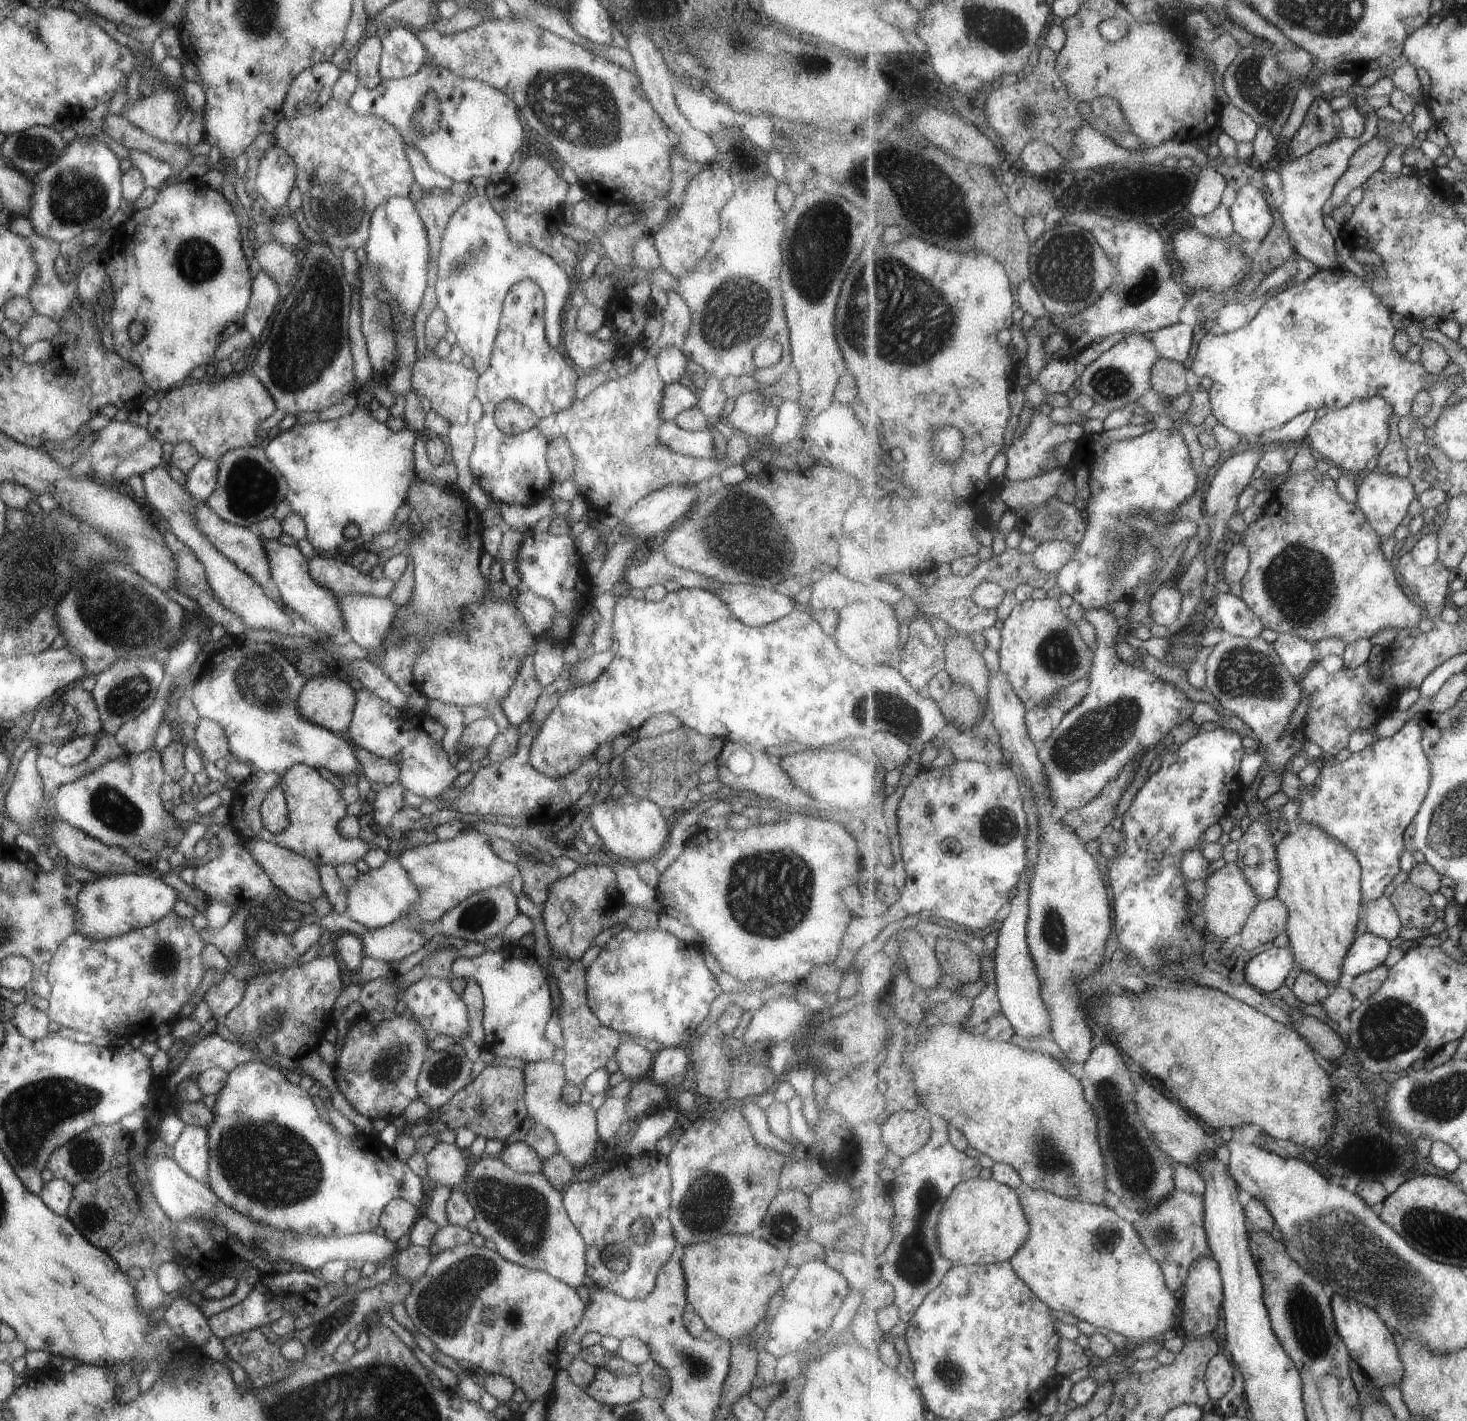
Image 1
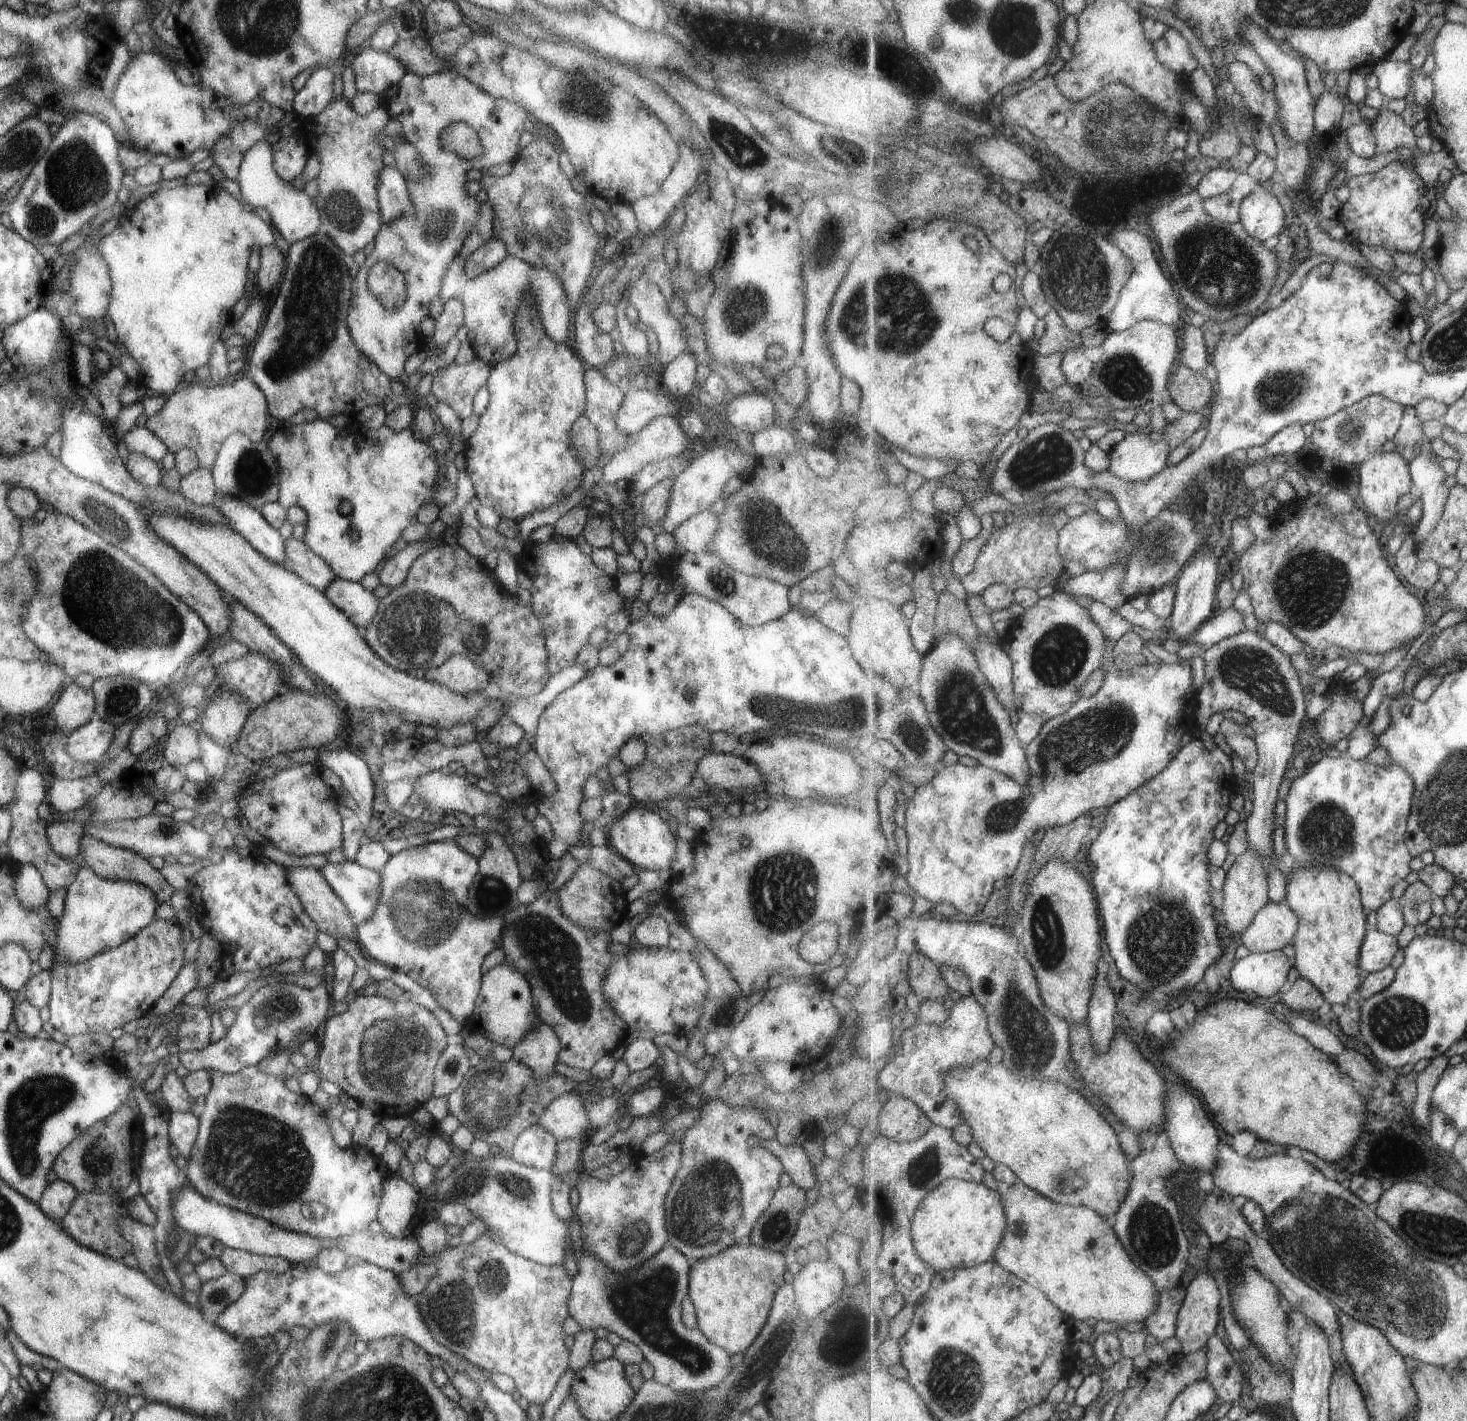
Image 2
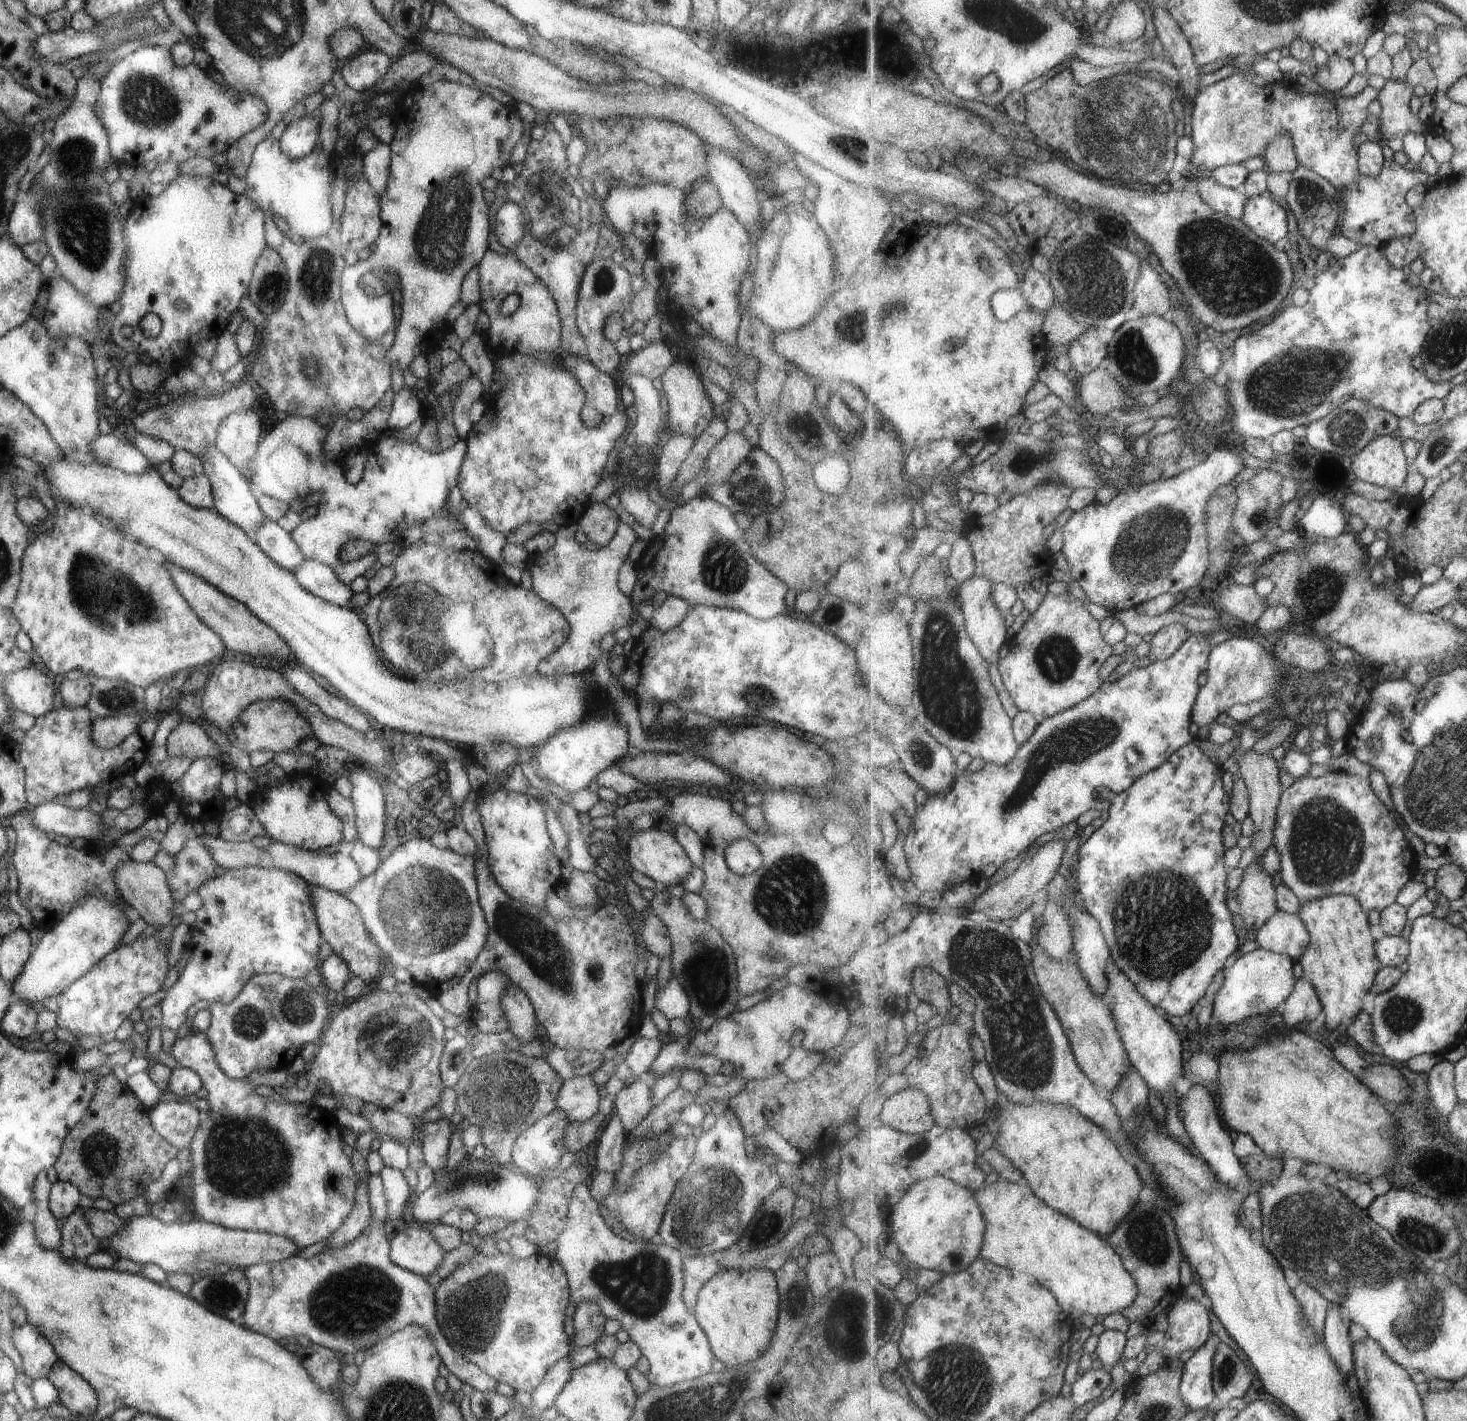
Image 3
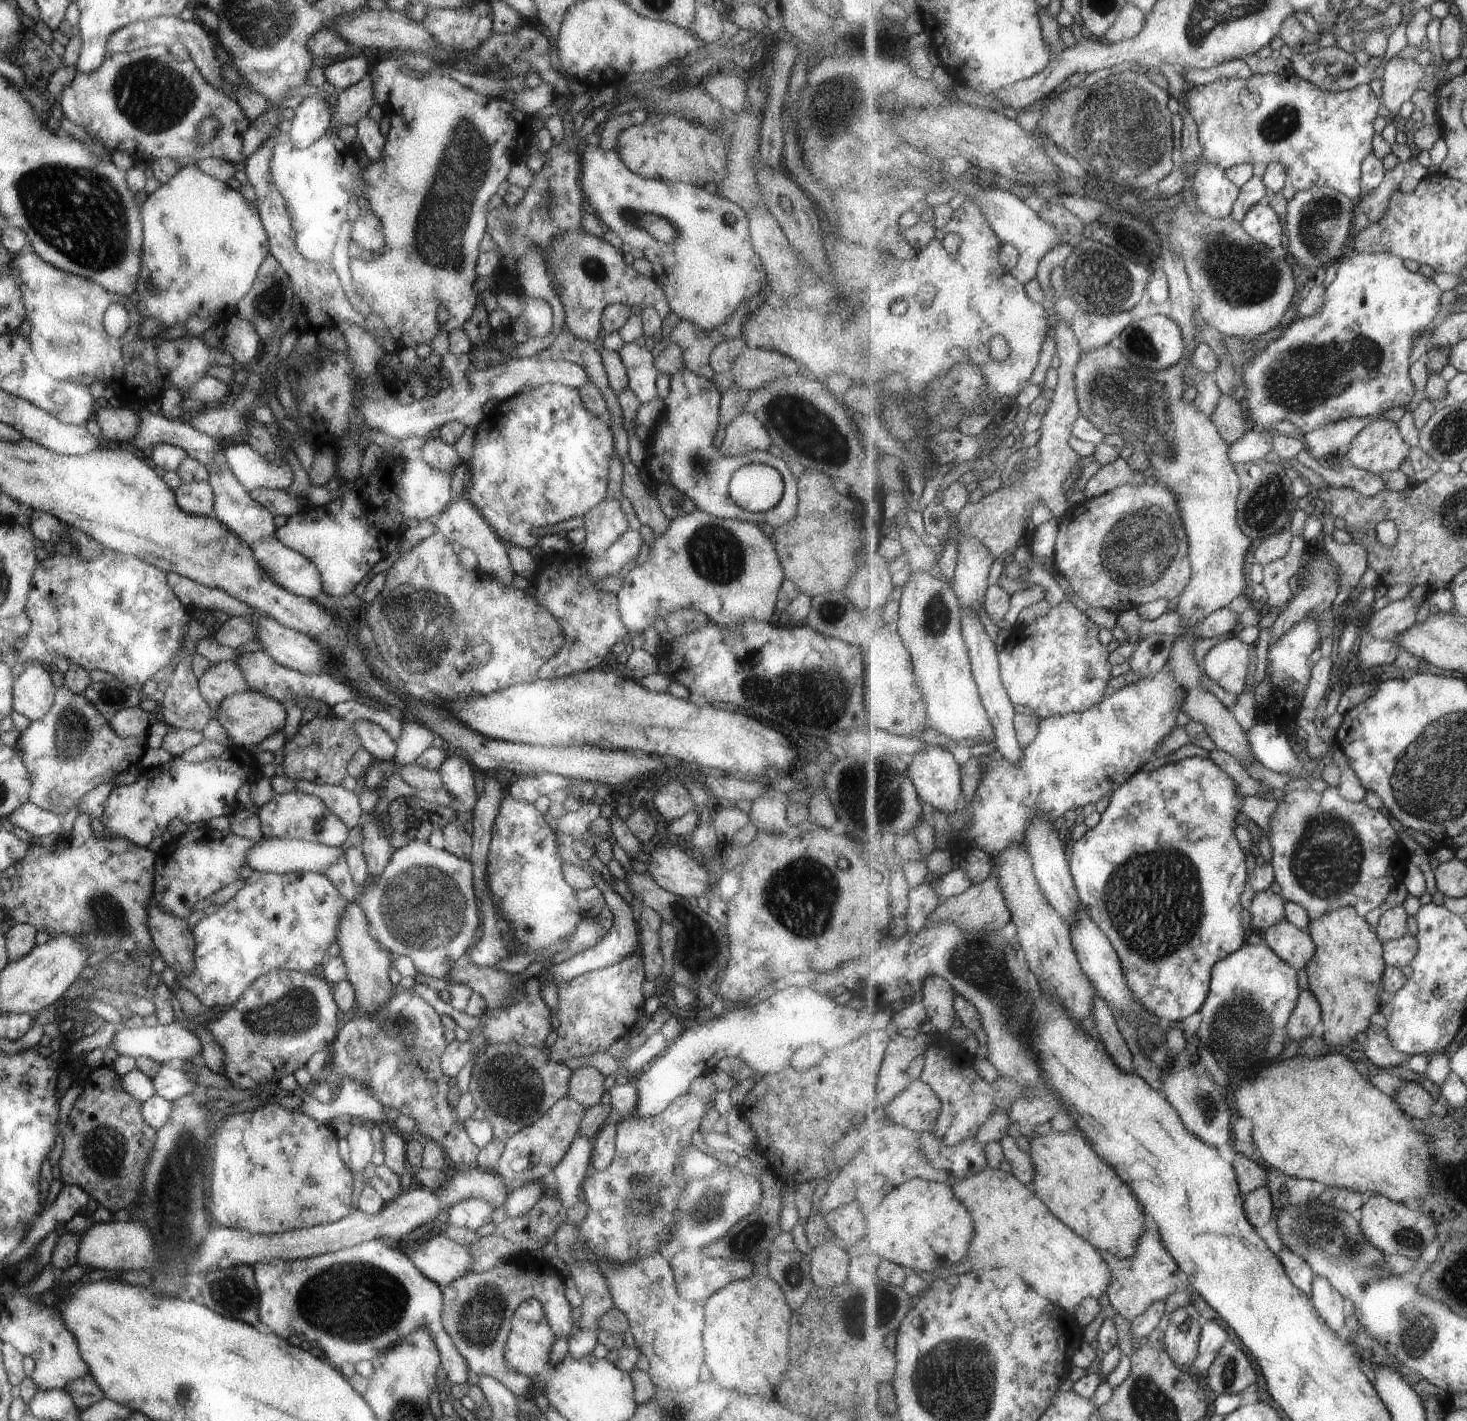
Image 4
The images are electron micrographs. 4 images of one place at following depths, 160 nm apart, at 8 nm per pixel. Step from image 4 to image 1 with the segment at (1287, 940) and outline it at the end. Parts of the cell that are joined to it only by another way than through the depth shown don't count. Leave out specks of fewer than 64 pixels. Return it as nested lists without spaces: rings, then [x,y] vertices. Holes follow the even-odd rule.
[[[1281,899],[1260,900],[1240,935],[1240,945],[1245,951],[1261,944],[1273,942],[1279,934],[1287,932],[1290,914]]]

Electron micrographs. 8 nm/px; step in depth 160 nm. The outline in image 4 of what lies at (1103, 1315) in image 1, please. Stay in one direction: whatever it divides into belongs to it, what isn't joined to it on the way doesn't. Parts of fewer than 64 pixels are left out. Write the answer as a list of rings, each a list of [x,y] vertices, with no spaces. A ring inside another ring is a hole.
[[[987,1167],[968,1177],[956,1178],[950,1182],[949,1186],[954,1190],[955,1196],[969,1208],[974,1216],[975,1234],[970,1248],[966,1257],[963,1257],[959,1264],[955,1264],[959,1268],[959,1272],[965,1273],[969,1270],[973,1271],[975,1268],[1011,1268],[1025,1282],[1033,1284],[1043,1296],[1055,1301],[1057,1306],[1070,1313],[1074,1312],[1075,1308],[1085,1300],[1085,1297],[1099,1298],[1102,1292],[1110,1289],[1110,1282],[1114,1281],[1114,1274],[1110,1270],[1109,1263],[1103,1260],[1103,1252],[1055,1216],[1034,1188],[1023,1184],[1013,1172]]]

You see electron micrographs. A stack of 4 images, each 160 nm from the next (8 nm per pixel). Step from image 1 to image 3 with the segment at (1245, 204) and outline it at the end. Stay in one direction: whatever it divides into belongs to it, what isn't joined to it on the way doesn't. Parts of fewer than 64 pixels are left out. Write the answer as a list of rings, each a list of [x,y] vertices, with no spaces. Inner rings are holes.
[[[1263,196],[1248,199],[1242,219],[1255,234],[1273,244],[1289,236],[1289,216],[1273,199]]]

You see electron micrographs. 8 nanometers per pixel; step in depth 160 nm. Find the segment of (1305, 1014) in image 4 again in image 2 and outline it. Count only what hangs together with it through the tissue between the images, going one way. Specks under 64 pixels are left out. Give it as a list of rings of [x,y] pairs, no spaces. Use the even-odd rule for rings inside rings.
[[[1299,977],[1283,995],[1285,1004],[1295,1012],[1313,1012],[1325,1004],[1321,991],[1306,978]]]

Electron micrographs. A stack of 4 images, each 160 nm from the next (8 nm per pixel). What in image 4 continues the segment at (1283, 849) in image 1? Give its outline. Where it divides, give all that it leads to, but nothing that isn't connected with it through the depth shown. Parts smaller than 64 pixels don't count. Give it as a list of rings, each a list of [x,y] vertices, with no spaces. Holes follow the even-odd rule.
[[[1343,907],[1324,914],[1317,920],[1311,921],[1309,930],[1315,941],[1317,953],[1305,970],[1309,989],[1319,1000],[1322,1008],[1323,1039],[1327,1045],[1345,1046],[1353,1042],[1359,1032],[1366,1032],[1372,1025],[1373,1014],[1377,1014],[1382,1008],[1379,994],[1384,990],[1384,970],[1387,965],[1384,958],[1384,943],[1366,917],[1359,914],[1355,907]]]

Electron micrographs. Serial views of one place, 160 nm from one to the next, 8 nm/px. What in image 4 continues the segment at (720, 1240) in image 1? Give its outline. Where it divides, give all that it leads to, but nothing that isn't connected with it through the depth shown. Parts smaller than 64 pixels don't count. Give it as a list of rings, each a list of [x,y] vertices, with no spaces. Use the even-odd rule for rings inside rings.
[[[751,1273],[742,1279],[726,1284],[703,1301],[704,1323],[702,1328],[703,1362],[720,1387],[737,1395],[759,1396],[762,1401],[773,1401],[775,1386],[787,1368],[787,1328],[789,1307],[781,1287],[765,1273]]]

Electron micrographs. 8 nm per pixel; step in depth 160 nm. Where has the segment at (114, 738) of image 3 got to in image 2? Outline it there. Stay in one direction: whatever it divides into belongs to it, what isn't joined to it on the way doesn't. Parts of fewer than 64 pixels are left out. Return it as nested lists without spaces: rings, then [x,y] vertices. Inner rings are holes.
[[[90,718],[68,734],[64,753],[81,764],[99,761],[110,747],[115,729],[109,722]]]

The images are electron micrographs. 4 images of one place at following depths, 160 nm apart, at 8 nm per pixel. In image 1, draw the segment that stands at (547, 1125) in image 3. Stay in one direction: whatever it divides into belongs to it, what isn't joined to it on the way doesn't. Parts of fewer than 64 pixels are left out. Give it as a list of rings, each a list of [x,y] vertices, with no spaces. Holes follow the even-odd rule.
[[[518,1137],[505,1144],[498,1156],[510,1169],[520,1173],[539,1173],[542,1160]]]

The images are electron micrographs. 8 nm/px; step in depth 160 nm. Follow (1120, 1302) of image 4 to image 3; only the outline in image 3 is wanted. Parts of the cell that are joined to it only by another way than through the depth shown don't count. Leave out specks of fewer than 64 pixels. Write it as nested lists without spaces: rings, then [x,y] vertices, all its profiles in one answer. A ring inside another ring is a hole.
[[[1160,1201],[1139,1202],[1119,1228],[1107,1237],[1127,1270],[1138,1282],[1138,1297],[1121,1312],[1133,1329],[1154,1328],[1157,1316],[1163,1311],[1169,1311],[1173,1305],[1181,1304],[1180,1299],[1185,1296],[1185,1288],[1181,1286],[1181,1262],[1184,1261],[1184,1254],[1177,1238],[1174,1220],[1168,1210],[1161,1208]]]

